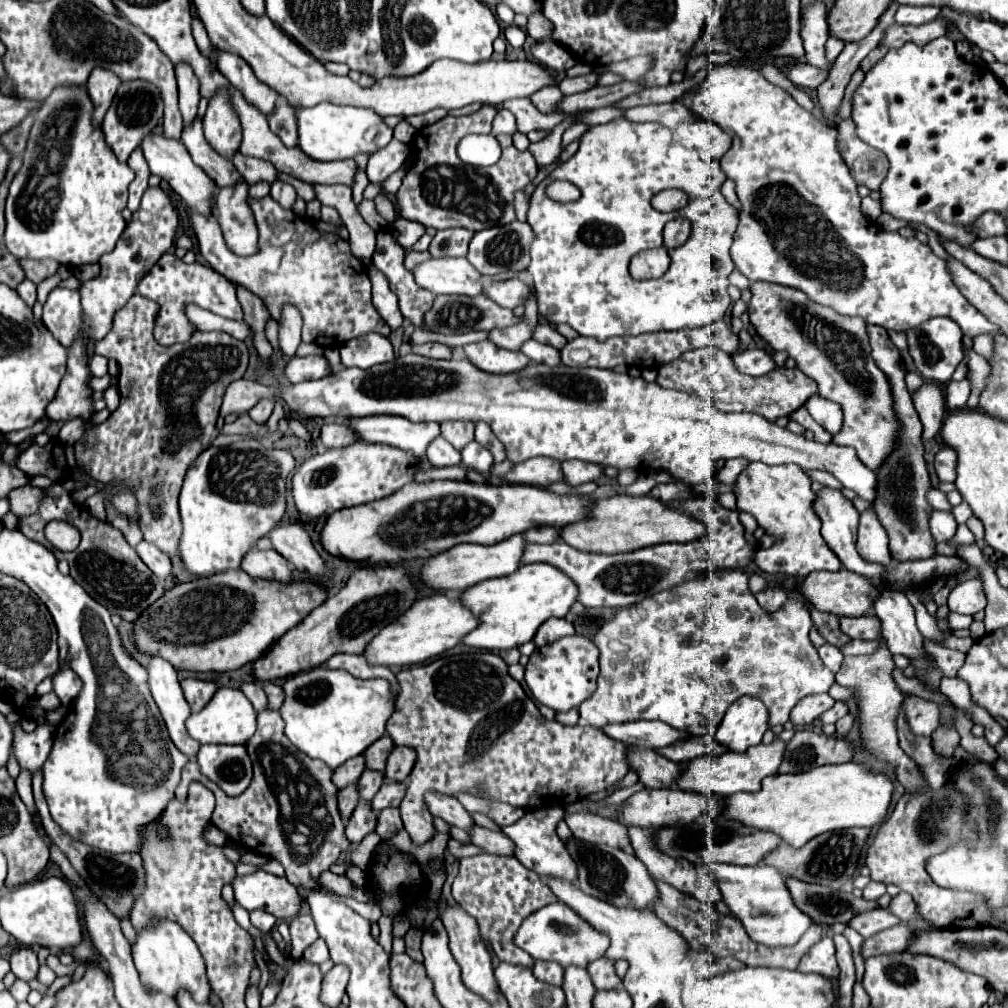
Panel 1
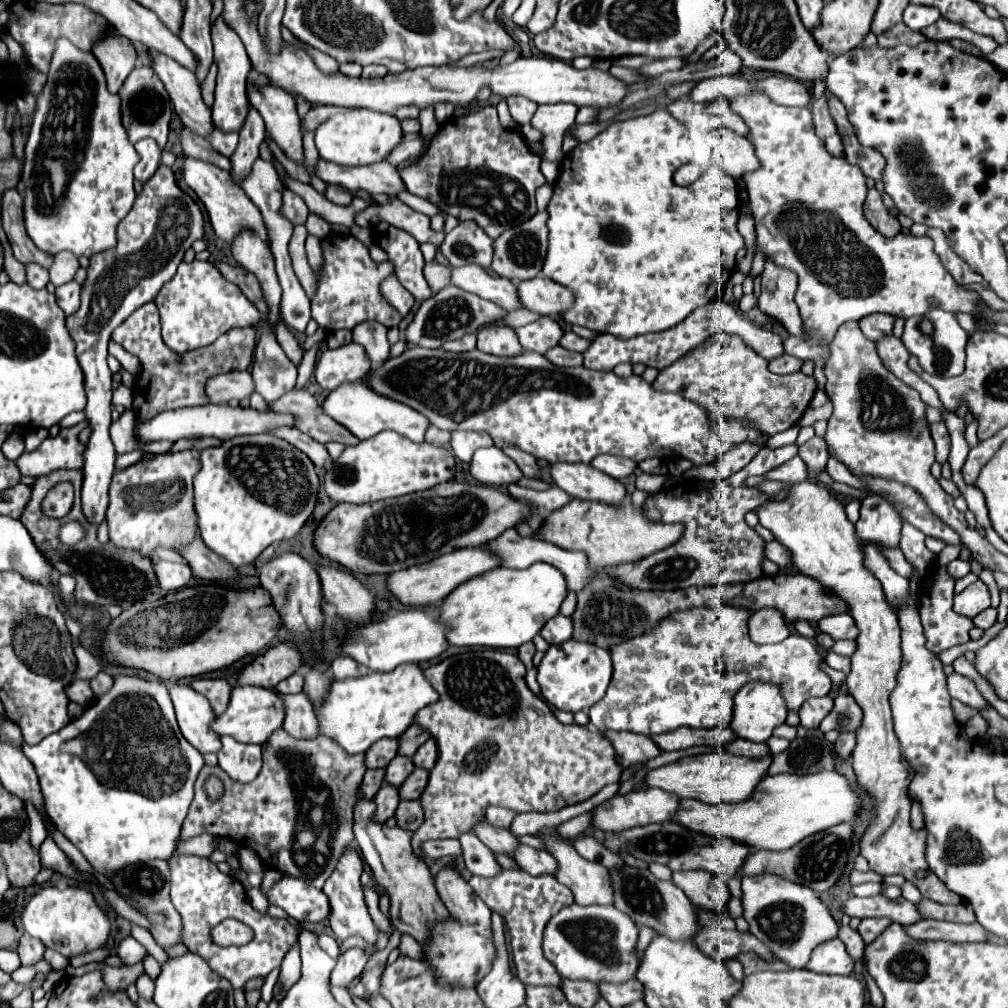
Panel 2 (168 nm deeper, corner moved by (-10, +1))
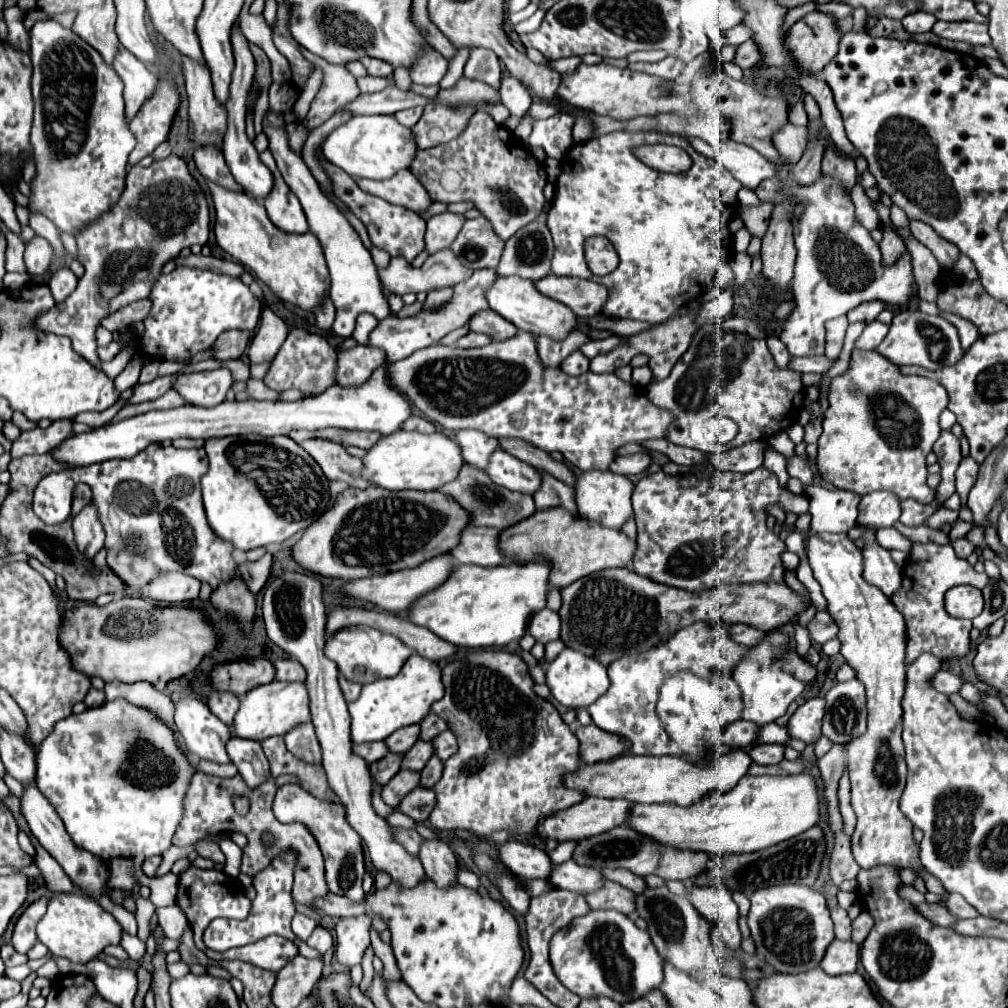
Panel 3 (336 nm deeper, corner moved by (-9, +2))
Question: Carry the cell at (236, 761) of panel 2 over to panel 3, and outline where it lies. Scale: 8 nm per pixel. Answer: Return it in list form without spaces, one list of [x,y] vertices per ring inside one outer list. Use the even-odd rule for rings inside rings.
[[[231,738],[227,742],[227,754],[231,756],[233,764],[239,770],[239,776],[245,780],[247,786],[257,788],[271,778],[269,762],[259,742],[245,740],[245,738]]]

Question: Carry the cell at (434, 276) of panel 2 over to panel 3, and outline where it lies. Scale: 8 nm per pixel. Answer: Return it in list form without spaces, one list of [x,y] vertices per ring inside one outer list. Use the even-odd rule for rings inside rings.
[[[451,288],[429,292],[427,300],[425,300],[425,310],[439,310],[441,306],[445,306],[451,300],[451,294],[453,294]]]

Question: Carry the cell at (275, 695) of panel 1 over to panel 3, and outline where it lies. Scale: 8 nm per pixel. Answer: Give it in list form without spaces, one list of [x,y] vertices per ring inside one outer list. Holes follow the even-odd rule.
[[[291,658],[275,660],[275,678],[277,680],[291,680],[291,682],[305,680],[305,668]]]

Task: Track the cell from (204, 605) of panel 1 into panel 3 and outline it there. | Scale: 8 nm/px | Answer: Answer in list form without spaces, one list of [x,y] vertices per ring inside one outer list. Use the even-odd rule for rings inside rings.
[[[121,598],[107,606],[97,604],[81,604],[77,608],[65,610],[61,616],[59,626],[59,642],[67,650],[71,664],[77,672],[93,678],[99,676],[103,682],[169,682],[175,678],[181,678],[183,674],[195,670],[199,666],[201,658],[209,654],[217,646],[217,634],[213,632],[207,618],[193,608],[183,606],[171,606],[171,608],[159,608],[149,598]]]

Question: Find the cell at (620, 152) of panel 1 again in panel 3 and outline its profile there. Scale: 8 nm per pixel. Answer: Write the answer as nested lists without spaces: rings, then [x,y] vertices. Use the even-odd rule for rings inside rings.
[[[611,132],[611,134],[605,134],[605,136],[599,136],[595,140],[589,140],[589,142],[581,142],[581,144],[575,144],[567,154],[565,158],[561,160],[561,176],[557,180],[557,196],[547,212],[547,228],[551,230],[551,236],[553,236],[553,242],[555,242],[555,256],[553,256],[553,274],[557,276],[577,276],[577,278],[587,278],[587,280],[593,280],[593,282],[599,282],[603,286],[607,286],[609,290],[609,298],[607,298],[607,304],[603,306],[603,314],[605,316],[613,316],[613,318],[631,318],[631,320],[645,320],[645,322],[651,322],[651,324],[659,324],[659,322],[665,322],[673,316],[673,312],[681,306],[687,306],[691,300],[695,300],[697,296],[701,296],[711,284],[713,284],[713,276],[719,268],[721,262],[725,260],[731,260],[733,258],[733,248],[731,248],[731,234],[729,234],[729,220],[733,218],[735,214],[735,208],[739,206],[739,200],[737,200],[737,192],[739,192],[739,182],[735,182],[735,178],[731,178],[731,174],[719,166],[715,160],[711,158],[705,158],[701,156],[699,152],[693,150],[693,146],[685,140],[685,138],[679,138],[679,136],[671,136],[671,134],[657,134],[657,132]],[[641,144],[671,144],[671,146],[679,146],[683,148],[685,152],[689,152],[691,160],[693,160],[693,166],[691,170],[683,172],[683,174],[665,174],[665,172],[659,172],[659,170],[653,170],[649,166],[645,166],[641,160],[637,160],[631,152],[633,146],[641,146]],[[589,236],[605,236],[615,252],[619,254],[619,266],[607,274],[607,276],[595,276],[591,274],[587,262],[585,262],[585,256],[583,256],[583,242],[585,238]]]

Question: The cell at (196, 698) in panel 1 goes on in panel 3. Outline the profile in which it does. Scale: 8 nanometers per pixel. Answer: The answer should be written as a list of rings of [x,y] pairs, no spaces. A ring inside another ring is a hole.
[[[211,692],[209,696],[209,710],[219,716],[227,726],[233,724],[233,716],[239,708],[239,698],[231,692]]]

